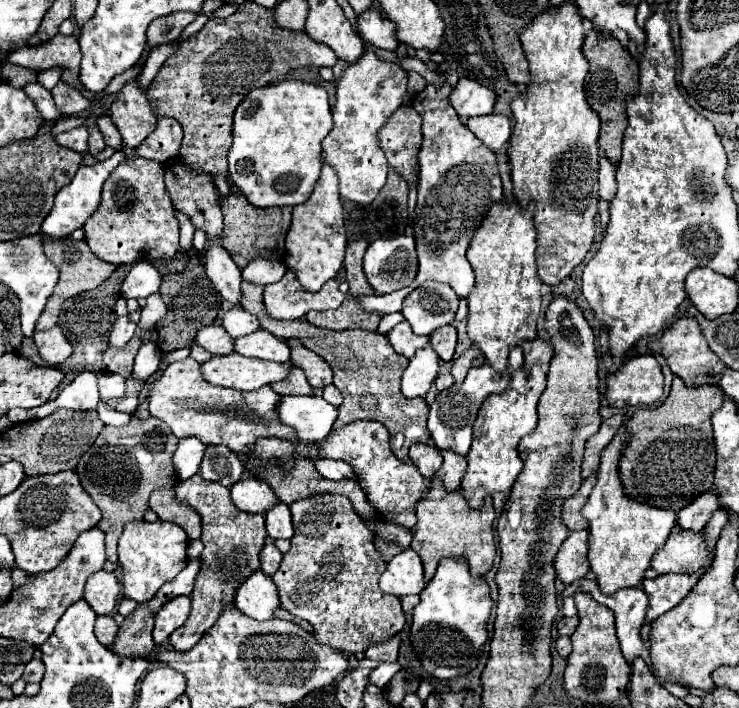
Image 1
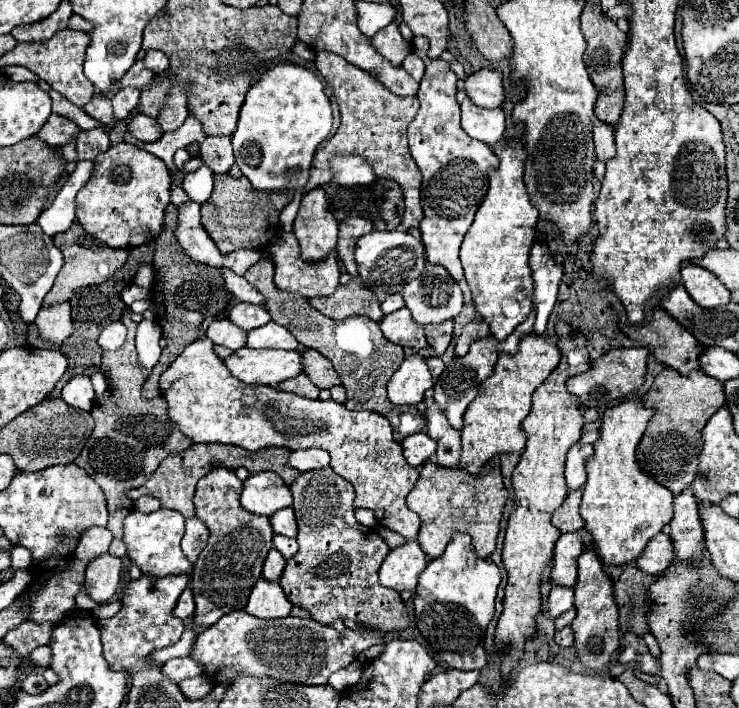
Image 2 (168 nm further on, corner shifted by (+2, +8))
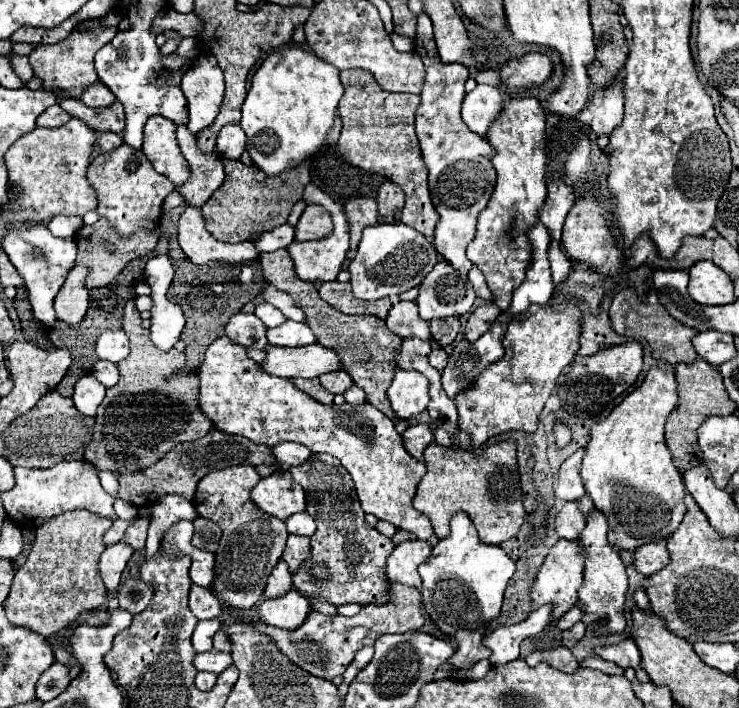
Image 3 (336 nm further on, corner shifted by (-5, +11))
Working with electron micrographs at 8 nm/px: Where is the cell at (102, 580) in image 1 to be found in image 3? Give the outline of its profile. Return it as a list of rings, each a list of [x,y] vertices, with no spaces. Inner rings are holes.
[[[115,543],[115,545],[109,545],[105,547],[105,551],[101,553],[101,559],[99,559],[99,573],[101,573],[101,581],[105,583],[107,591],[113,593],[117,591],[119,587],[119,579],[121,579],[121,573],[131,557],[133,549],[125,543]]]

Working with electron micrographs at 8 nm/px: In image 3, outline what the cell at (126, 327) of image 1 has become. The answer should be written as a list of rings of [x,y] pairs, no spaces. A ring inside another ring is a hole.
[[[109,329],[97,339],[97,355],[111,363],[119,363],[129,355],[129,339],[123,329]]]

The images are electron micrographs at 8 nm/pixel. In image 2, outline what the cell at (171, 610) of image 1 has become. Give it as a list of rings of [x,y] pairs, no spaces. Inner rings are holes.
[[[186,588],[186,590],[182,592],[176,608],[174,608],[174,614],[176,614],[178,618],[186,620],[186,618],[192,618],[192,616],[194,616],[194,610],[196,610],[196,604],[194,604],[194,598],[192,598],[192,590]]]

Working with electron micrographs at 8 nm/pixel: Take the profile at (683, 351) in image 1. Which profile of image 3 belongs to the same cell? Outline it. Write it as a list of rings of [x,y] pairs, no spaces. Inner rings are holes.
[[[633,289],[619,291],[613,297],[609,317],[611,317],[613,329],[619,335],[625,335],[625,337],[631,337],[631,339],[645,339],[653,349],[653,359],[657,359],[657,361],[667,361],[671,365],[677,365],[677,363],[687,363],[689,365],[697,359],[697,351],[693,349],[693,343],[691,343],[693,337],[695,337],[695,331],[681,325],[675,317],[671,317],[667,313],[667,309],[659,303],[655,293],[649,293],[645,297],[645,301],[637,301]]]

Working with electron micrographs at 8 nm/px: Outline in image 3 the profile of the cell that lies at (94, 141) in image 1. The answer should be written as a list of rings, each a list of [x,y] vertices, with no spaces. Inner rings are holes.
[[[111,131],[97,133],[97,147],[99,147],[101,151],[111,151],[111,149],[119,147],[121,143],[123,143],[123,141],[121,141],[121,137],[119,137],[119,135],[115,135],[115,133],[111,133]]]

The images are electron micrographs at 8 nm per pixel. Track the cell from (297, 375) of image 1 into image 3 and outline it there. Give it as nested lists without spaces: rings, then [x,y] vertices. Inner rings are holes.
[[[295,379],[293,383],[295,383],[297,389],[309,393],[313,399],[317,399],[317,401],[321,401],[321,403],[329,403],[329,405],[333,403],[333,393],[329,393],[329,391],[319,383],[319,379]]]

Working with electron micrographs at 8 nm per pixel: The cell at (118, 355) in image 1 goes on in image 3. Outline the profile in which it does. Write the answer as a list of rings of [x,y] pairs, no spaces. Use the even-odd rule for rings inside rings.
[[[133,299],[125,305],[123,329],[129,335],[131,353],[125,361],[117,363],[119,383],[107,389],[107,395],[95,415],[93,439],[85,449],[85,461],[111,473],[151,467],[175,445],[197,441],[213,427],[213,423],[199,411],[197,375],[173,375],[185,365],[185,355],[177,349],[163,353],[153,347],[149,331],[141,325],[141,315]]]

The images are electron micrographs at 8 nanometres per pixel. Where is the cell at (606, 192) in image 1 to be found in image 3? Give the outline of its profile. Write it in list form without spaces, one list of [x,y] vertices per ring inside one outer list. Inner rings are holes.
[[[615,81],[609,89],[601,91],[603,101],[599,105],[589,103],[591,111],[591,127],[599,137],[611,137],[613,129],[623,121],[623,83]]]

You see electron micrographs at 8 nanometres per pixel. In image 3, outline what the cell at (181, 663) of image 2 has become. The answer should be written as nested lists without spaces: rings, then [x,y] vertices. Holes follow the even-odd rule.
[[[211,649],[207,653],[199,653],[193,659],[193,665],[197,671],[211,671],[211,673],[221,673],[223,669],[227,669],[231,665],[231,655],[229,653],[221,653],[217,649]]]

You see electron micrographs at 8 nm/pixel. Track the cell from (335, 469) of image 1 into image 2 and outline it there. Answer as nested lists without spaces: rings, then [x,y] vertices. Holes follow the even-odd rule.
[[[294,450],[288,456],[288,464],[294,470],[304,472],[304,470],[314,470],[314,468],[326,468],[330,464],[328,458],[330,456],[326,456],[326,452],[322,450]]]

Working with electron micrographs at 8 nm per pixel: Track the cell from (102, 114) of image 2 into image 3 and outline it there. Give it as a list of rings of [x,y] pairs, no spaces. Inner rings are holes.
[[[95,83],[83,93],[81,101],[87,107],[107,107],[107,105],[113,105],[115,97],[113,97],[113,93],[109,93],[109,89],[105,89],[103,83]]]

